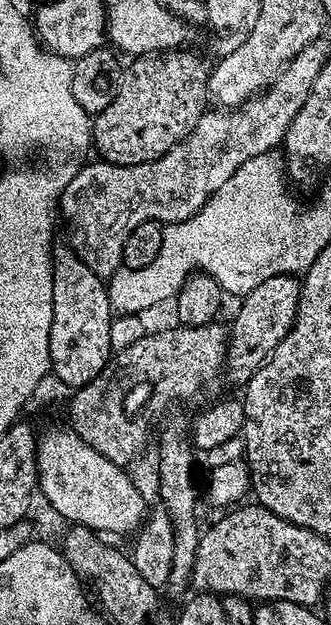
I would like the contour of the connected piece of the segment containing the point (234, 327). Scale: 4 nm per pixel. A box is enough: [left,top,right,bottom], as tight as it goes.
[226,274,301,386]

